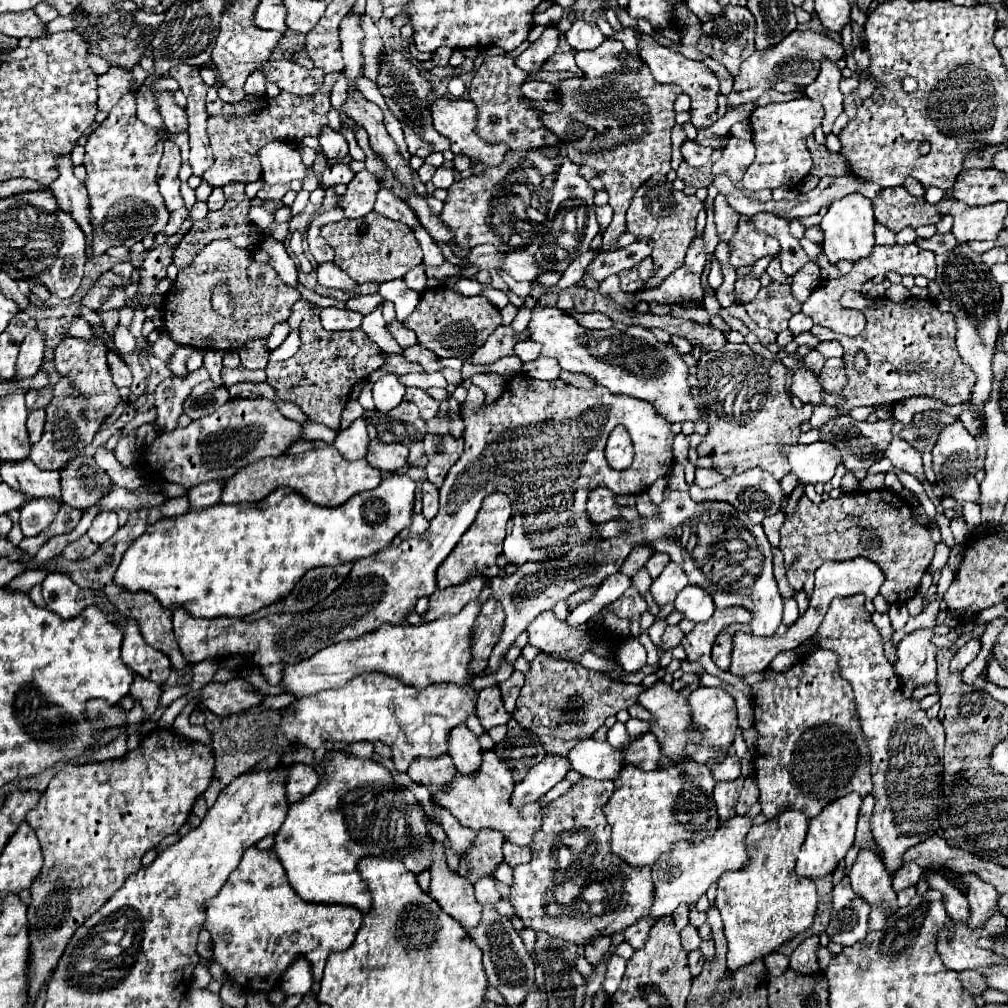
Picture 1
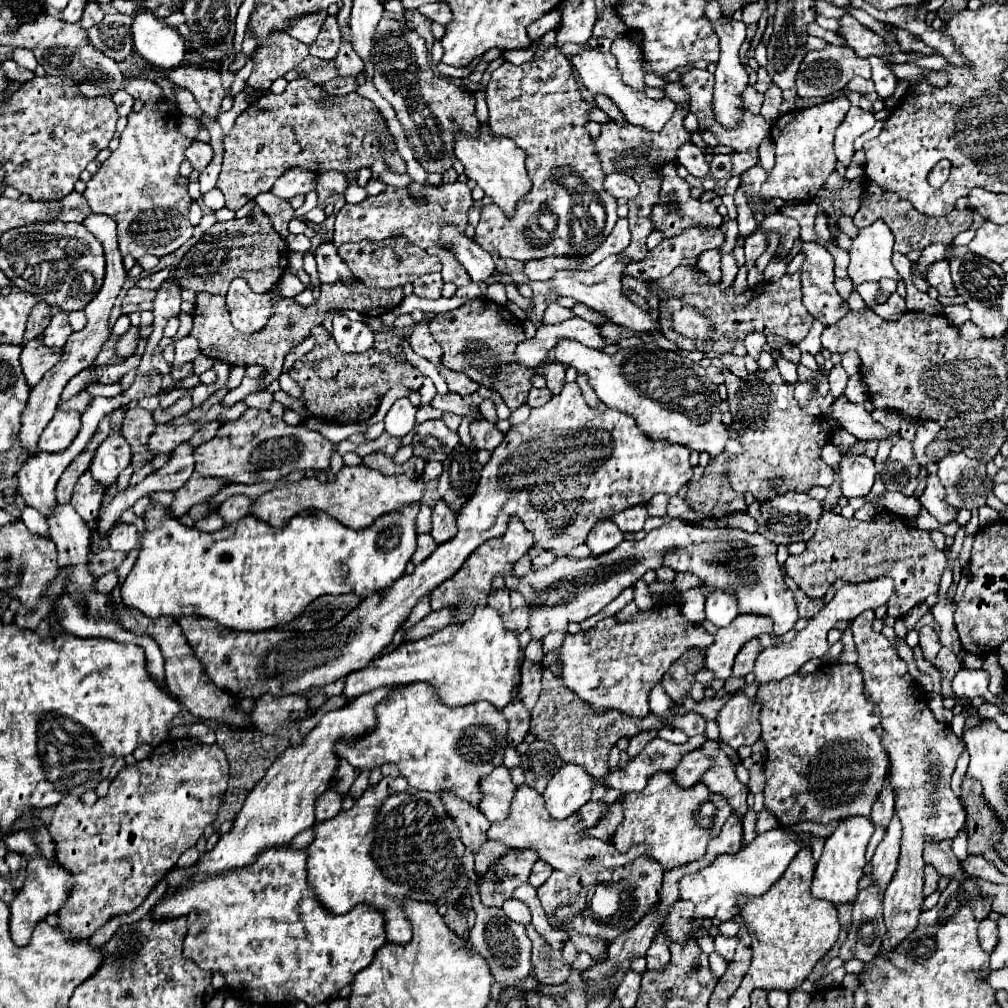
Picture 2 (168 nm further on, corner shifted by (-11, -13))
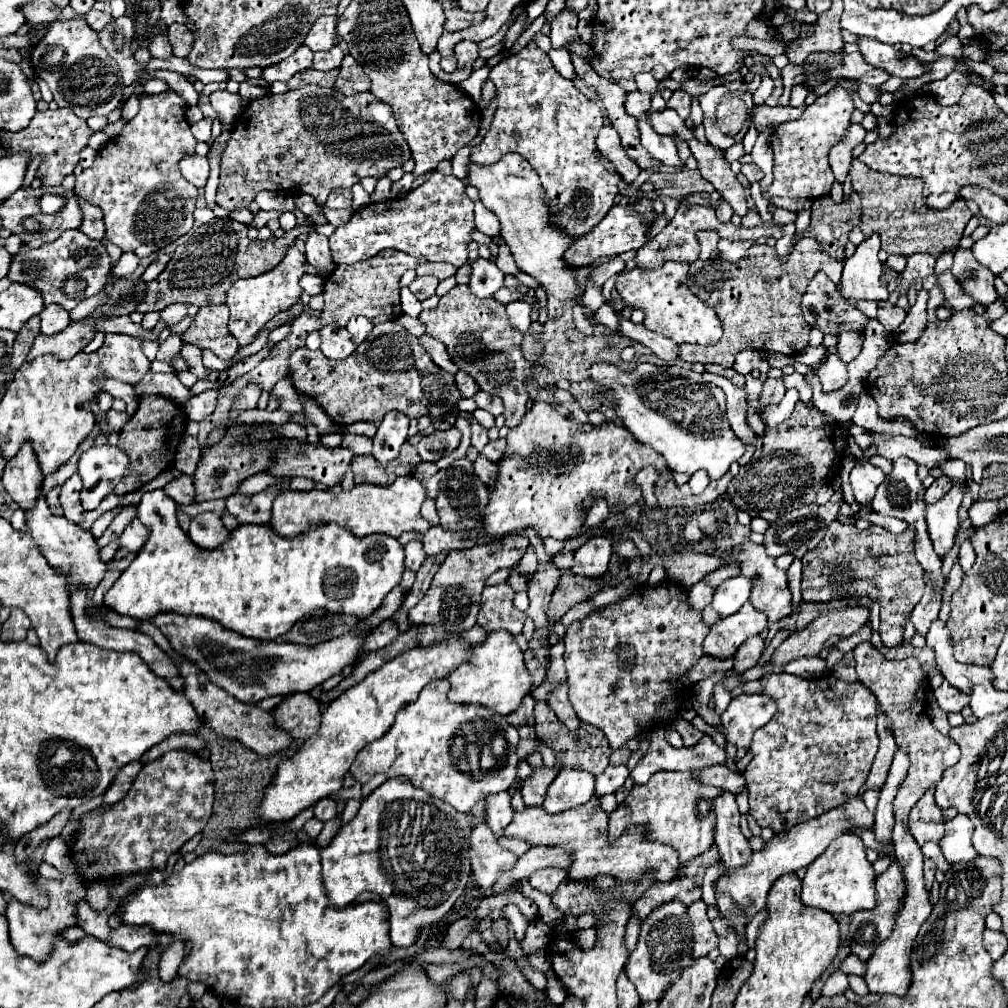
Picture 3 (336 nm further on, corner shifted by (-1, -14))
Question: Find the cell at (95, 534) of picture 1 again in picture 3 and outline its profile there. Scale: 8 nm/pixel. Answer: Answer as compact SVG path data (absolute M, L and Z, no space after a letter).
M137 518L125 528L125 532L119 536L119 544L123 550L131 550L131 552L139 552L143 548L143 544L149 538L149 528L143 526Z

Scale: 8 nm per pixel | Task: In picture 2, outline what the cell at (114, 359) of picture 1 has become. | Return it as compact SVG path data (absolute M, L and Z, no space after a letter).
M93 383L91 387L87 387L87 391L91 395L101 395L101 397L115 397L121 393L121 383L113 383L113 385L103 385L103 383Z

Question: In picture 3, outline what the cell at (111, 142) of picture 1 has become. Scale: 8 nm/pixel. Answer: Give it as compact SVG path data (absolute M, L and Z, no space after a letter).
M167 90L163 94L147 94L139 96L141 108L139 114L129 120L123 132L107 142L103 150L99 150L91 168L83 170L75 182L75 194L95 204L103 210L107 240L117 244L123 252L135 252L139 258L147 258L153 252L165 248L179 236L187 234L193 226L193 210L197 202L197 188L181 176L179 160L195 154L197 140L189 130L189 122L185 120L187 102L175 92Z

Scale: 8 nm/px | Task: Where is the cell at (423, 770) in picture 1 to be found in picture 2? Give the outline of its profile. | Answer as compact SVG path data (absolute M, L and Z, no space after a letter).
M439 791L437 795L441 797L441 803L445 805L447 815L457 825L463 845L467 845L475 853L481 847L481 843L487 839L485 831L491 825L489 819L475 805L461 799L453 791Z

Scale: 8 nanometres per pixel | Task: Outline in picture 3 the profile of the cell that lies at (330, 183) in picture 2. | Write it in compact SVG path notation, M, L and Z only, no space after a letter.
M308 217L308 223L298 225L283 236L283 238L269 238L265 242L249 240L247 226L229 218L213 218L207 224L199 226L193 234L189 234L187 242L177 246L177 250L171 256L171 262L155 278L149 282L149 294L145 296L145 302L137 306L139 312L155 312L163 310L165 306L173 302L187 302L195 306L215 306L225 302L227 288L237 282L239 278L251 278L257 274L265 274L273 270L293 246L295 239L312 230L313 221Z

